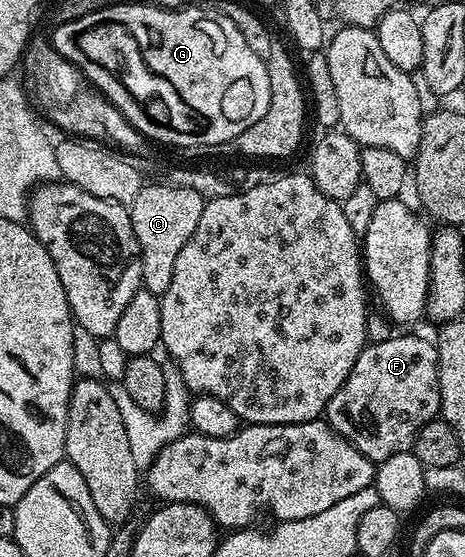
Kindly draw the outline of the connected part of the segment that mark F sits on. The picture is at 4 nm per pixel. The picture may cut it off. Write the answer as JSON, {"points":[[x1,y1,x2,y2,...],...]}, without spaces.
{"points":[[391,335,382,342,367,344,360,351,348,379,332,395,326,404,324,420,335,429,345,441,351,441,369,461,381,463,392,455,400,455,413,450,414,436,424,427,424,423,435,420,441,414,440,379,438,378,438,346,426,337,397,337]]}

